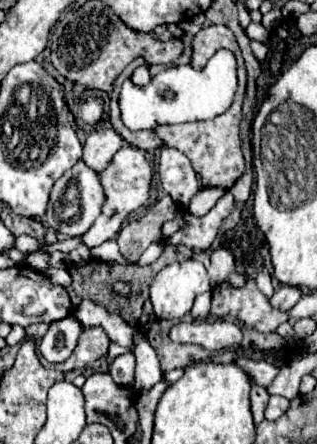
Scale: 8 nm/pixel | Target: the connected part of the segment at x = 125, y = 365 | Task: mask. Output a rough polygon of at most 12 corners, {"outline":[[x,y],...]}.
{"outline":[[119,355],[109,369],[121,387],[133,385],[135,355]]}

